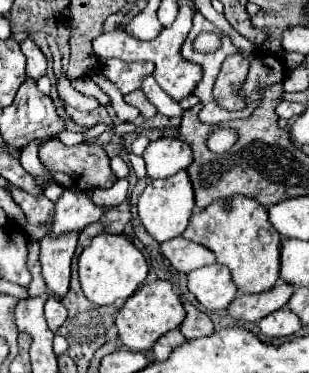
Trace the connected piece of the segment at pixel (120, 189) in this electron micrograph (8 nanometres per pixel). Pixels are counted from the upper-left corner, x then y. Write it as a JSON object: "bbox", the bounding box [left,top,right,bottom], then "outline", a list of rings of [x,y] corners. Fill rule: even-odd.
{"bbox":[89,180,129,206],"outline":[[[117,180],[113,184],[113,188],[107,188],[107,190],[91,190],[89,196],[95,204],[99,206],[117,206],[123,202],[123,198],[127,198],[127,190],[129,190],[129,182],[127,180]]]}

